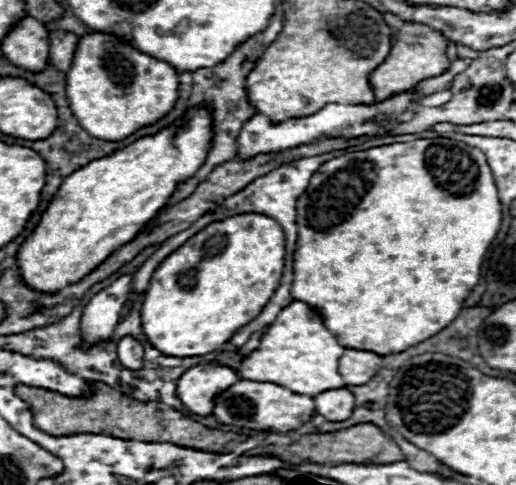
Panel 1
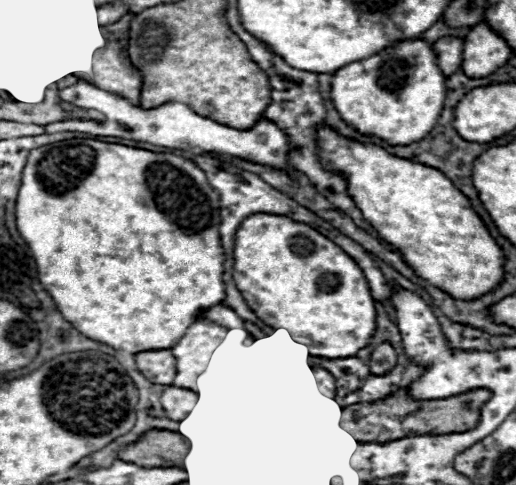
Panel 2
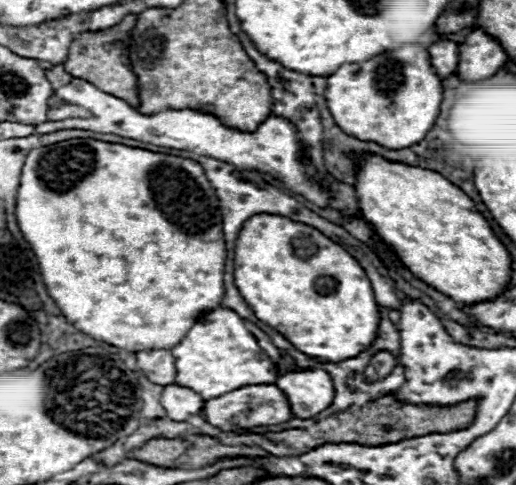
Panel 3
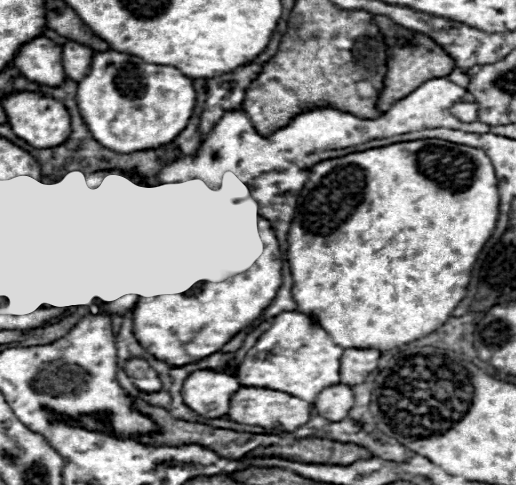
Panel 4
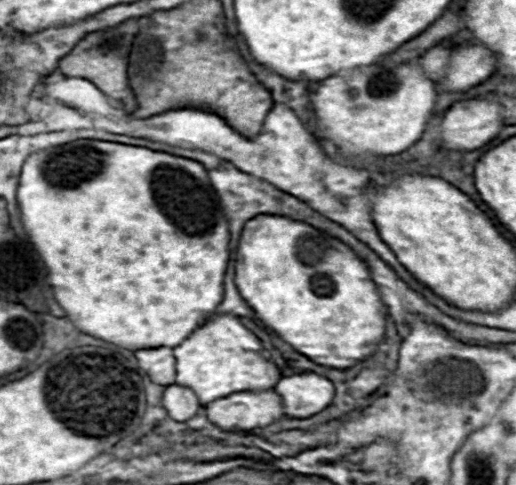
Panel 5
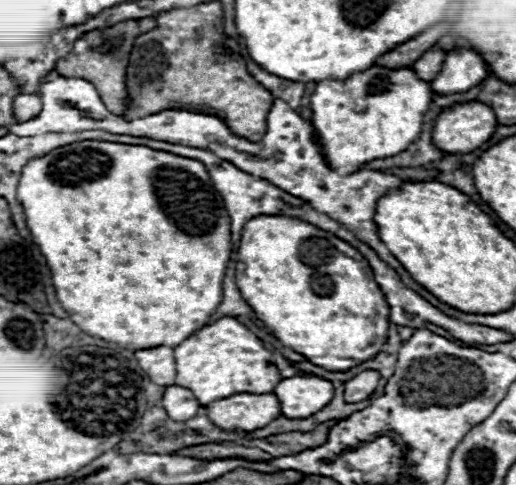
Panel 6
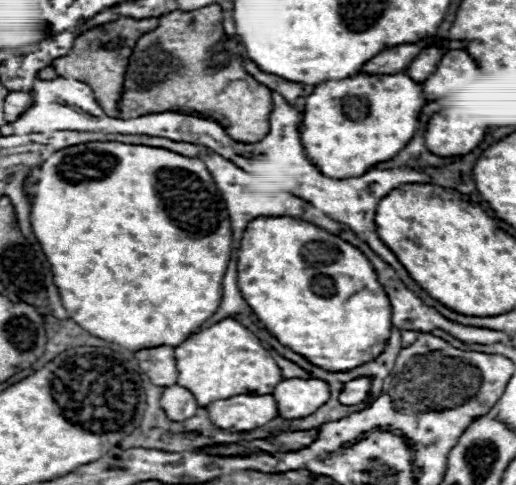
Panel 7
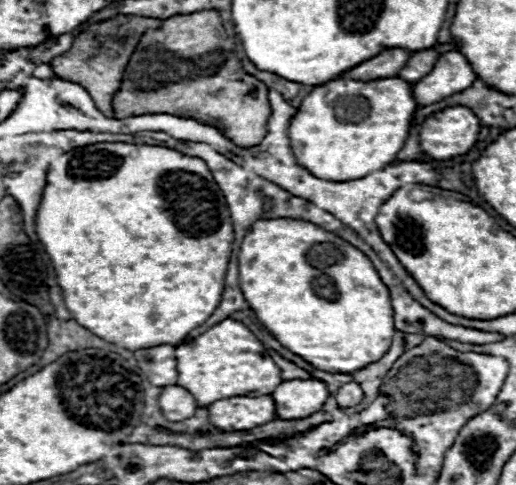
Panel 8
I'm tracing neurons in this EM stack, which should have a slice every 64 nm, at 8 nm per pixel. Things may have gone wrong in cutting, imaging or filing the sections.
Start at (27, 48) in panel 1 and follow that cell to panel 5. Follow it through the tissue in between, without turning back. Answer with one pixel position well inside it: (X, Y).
(471, 65)

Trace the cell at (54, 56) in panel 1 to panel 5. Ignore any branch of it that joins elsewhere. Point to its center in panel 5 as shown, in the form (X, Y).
(433, 63)

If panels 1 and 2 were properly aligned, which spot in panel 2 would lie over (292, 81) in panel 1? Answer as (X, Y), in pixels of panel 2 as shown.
(223, 81)

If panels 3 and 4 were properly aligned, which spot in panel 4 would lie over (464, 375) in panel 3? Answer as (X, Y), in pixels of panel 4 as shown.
(51, 375)

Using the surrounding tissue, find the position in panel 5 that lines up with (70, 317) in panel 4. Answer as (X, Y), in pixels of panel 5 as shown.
(445, 317)

